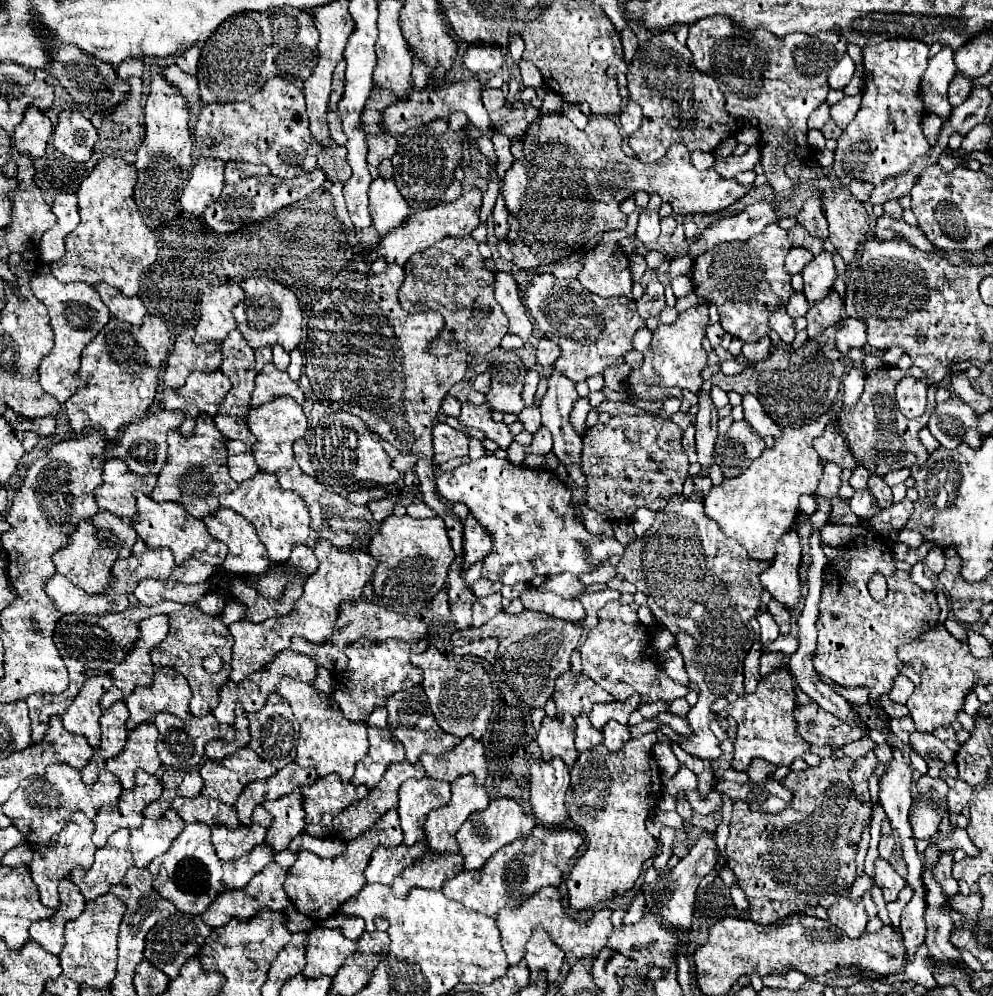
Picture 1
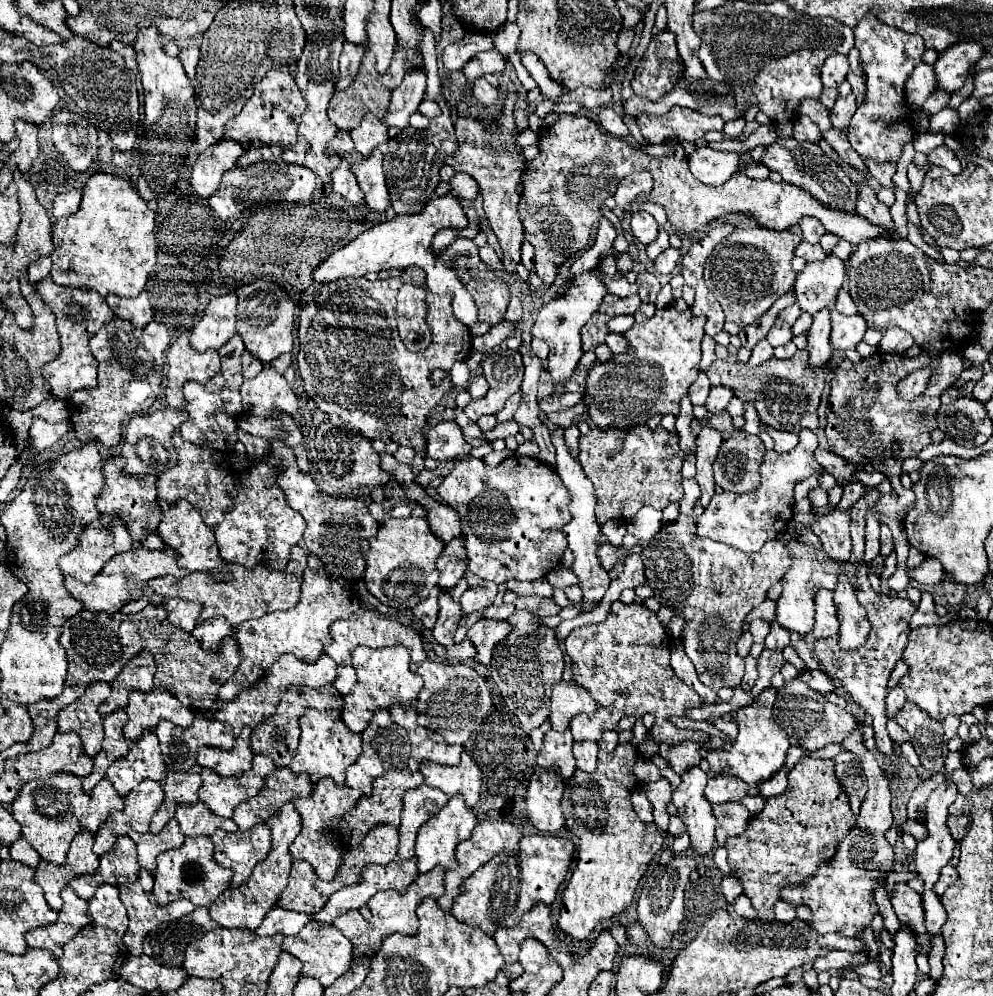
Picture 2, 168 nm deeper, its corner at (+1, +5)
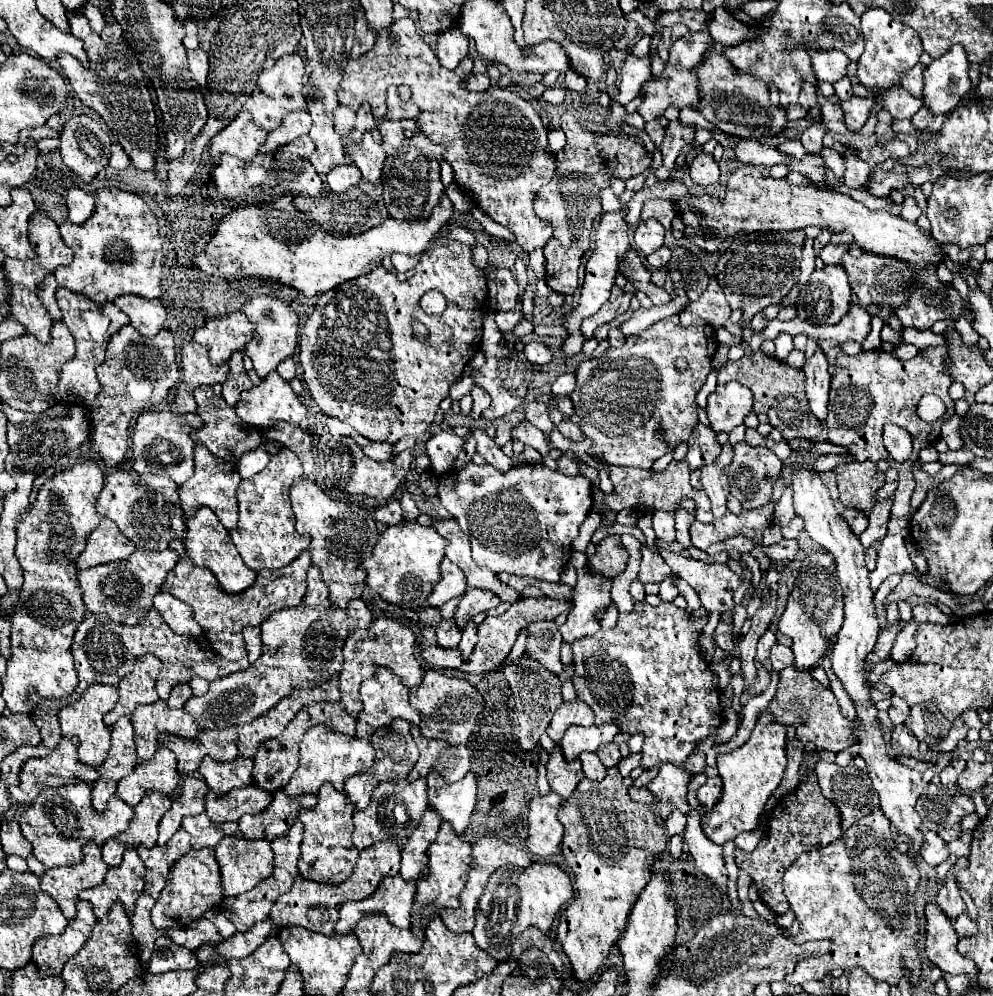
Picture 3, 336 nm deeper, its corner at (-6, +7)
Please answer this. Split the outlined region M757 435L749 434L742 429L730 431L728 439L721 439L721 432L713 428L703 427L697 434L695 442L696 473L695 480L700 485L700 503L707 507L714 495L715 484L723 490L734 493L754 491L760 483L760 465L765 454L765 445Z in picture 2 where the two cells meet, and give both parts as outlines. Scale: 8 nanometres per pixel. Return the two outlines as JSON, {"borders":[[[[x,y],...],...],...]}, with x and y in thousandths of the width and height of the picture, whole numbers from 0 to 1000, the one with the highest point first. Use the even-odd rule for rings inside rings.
{"borders":[[[[708,429],[702,436],[699,453],[701,455],[699,480],[705,487],[705,505],[709,510],[719,497],[720,483],[717,468],[727,444],[726,434],[718,430]]],[[[747,431],[735,433],[735,439],[724,448],[724,453],[718,464],[720,486],[728,492],[739,495],[751,495],[759,493],[765,485],[765,467],[770,456],[770,447],[762,437],[754,436]]]]}

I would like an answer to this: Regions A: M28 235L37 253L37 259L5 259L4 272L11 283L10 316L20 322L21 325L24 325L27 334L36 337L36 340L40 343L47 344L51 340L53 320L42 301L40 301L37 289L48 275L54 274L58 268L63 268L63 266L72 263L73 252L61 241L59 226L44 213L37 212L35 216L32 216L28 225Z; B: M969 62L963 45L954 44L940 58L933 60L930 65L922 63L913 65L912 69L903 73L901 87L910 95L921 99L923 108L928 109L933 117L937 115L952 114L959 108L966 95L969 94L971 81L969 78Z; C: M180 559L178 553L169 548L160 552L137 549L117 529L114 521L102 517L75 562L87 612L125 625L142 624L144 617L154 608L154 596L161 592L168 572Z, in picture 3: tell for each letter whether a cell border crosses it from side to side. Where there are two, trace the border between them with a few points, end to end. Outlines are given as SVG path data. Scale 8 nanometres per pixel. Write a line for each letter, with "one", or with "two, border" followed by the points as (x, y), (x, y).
A: one
B: two, border (925, 66), (922, 71), (923, 86), (920, 94), (921, 98)
C: two, border (136, 549), (122, 559), (77, 570)

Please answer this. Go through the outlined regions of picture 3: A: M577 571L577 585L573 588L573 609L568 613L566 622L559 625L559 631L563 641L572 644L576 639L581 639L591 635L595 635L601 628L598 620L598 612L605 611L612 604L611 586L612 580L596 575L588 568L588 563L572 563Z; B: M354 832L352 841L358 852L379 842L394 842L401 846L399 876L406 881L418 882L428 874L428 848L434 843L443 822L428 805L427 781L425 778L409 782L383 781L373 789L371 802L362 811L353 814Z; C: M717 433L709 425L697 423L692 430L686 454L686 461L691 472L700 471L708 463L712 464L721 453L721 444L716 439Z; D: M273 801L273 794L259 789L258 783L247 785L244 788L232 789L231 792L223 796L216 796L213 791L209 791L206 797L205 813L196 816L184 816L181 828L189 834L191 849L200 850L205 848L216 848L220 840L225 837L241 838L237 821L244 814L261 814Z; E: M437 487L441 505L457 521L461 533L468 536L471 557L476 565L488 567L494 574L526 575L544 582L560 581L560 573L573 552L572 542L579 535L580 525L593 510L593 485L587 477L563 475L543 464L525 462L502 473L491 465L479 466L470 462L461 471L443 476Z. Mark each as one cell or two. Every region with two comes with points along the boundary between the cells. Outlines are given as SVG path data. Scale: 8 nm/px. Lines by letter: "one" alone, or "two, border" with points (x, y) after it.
A: one
B: two, border (429, 808), (423, 813), (402, 847)
C: one
D: two, border (205, 812), (214, 823), (236, 822)
E: one

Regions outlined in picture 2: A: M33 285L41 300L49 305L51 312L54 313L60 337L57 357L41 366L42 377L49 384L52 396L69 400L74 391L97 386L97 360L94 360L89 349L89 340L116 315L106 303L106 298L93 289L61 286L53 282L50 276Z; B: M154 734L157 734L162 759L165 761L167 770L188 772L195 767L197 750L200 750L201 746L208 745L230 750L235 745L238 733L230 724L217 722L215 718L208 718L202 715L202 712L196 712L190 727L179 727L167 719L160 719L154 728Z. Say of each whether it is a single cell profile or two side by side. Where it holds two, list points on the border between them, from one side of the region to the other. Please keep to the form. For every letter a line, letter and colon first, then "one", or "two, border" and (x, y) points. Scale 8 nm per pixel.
A: one
B: one

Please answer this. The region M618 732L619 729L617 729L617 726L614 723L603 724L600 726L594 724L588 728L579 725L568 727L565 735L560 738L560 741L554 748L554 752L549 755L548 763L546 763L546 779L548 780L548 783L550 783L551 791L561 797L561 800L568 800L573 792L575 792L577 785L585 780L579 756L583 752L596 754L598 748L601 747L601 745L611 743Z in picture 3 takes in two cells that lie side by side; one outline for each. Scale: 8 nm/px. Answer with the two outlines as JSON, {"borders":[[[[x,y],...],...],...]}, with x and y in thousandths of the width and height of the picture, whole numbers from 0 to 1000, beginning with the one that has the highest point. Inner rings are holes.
{"borders":[[[[618,726],[604,729],[598,727],[592,731],[576,728],[572,730],[561,748],[564,750],[565,759],[569,764],[576,765],[583,761],[587,755],[600,757],[602,751],[615,746],[622,735],[623,732]]],[[[560,748],[551,765],[550,782],[554,786],[555,794],[565,800],[565,803],[572,803],[579,795],[581,788],[589,783],[583,761],[576,765],[569,764],[565,759],[564,750]]]]}

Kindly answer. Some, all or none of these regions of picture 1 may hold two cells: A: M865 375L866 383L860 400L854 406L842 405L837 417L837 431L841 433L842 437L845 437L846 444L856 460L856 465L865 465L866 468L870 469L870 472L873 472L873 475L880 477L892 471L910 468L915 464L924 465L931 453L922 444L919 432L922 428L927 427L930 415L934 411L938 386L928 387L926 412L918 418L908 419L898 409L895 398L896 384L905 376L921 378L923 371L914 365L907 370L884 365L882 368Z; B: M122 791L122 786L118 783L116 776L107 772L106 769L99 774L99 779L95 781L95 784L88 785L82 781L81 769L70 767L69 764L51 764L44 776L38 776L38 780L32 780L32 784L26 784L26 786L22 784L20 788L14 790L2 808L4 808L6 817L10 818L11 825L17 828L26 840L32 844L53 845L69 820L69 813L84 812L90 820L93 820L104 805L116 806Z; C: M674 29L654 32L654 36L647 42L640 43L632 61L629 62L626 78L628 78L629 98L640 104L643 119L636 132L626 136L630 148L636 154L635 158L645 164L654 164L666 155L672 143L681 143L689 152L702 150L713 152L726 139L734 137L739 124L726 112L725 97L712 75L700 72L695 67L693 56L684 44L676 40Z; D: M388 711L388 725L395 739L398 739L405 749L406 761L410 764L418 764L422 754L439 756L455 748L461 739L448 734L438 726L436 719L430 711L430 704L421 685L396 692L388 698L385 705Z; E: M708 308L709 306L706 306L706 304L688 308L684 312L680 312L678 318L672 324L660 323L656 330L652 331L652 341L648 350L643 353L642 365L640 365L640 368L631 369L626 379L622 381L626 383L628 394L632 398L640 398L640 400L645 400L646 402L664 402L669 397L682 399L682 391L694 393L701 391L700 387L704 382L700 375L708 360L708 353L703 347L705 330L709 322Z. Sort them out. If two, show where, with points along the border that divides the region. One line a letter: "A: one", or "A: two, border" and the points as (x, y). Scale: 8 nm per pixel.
A: one
B: one
C: one
D: one
E: one

